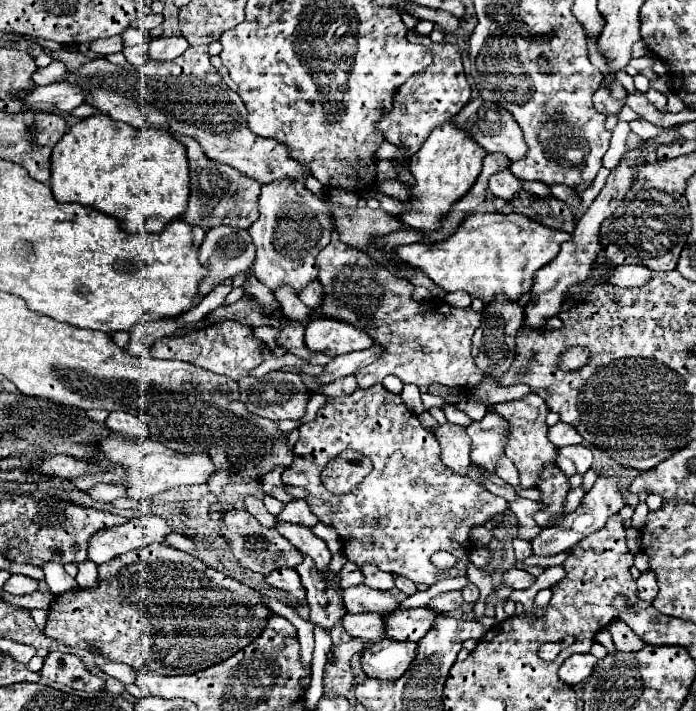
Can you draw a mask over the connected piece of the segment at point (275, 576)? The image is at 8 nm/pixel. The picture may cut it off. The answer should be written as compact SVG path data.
M291 568L275 570L275 572L267 574L265 578L267 578L267 582L269 582L271 586L277 586L277 588L289 592L289 594L291 594L293 598L297 598L299 602L303 602L303 600L307 598L307 590L303 588L303 584L301 584L301 580L299 580L299 574L297 574L295 570L291 570Z

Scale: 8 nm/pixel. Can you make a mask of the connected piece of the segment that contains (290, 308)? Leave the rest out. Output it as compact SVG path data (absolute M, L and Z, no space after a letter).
M281 288L281 292L275 292L275 298L281 302L281 310L301 324L307 324L311 320L311 310L299 300L299 296L289 288Z

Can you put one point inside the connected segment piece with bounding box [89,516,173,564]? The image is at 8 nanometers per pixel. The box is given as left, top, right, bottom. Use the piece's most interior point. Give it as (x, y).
(138, 532)

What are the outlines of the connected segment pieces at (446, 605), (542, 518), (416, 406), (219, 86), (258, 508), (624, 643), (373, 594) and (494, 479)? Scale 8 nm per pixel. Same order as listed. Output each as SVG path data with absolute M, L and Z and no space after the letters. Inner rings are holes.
M453 590L453 592L439 594L427 606L433 608L433 610L437 610L437 612L441 612L441 614L447 614L447 612L457 610L457 608L463 606L463 592L461 590Z
M547 464L543 470L543 476L539 478L537 488L543 492L543 502L549 504L545 512L537 512L533 518L539 526L549 526L555 516L559 516L559 522L567 516L565 514L565 496L569 490L569 480L563 476L559 466Z
M407 384L407 386L403 388L403 392L401 392L401 398L403 398L403 402L407 404L407 408L409 408L411 412L415 412L415 416L425 410L425 406L423 406L423 402L421 402L421 392L419 392L419 388L417 388L415 384Z
M189 46L175 60L149 60L149 64L141 68L131 64L115 66L107 58L97 58L71 72L67 80L77 80L79 76L81 86L89 92L85 102L97 106L113 120L127 122L135 128L163 128L191 136L211 160L233 166L261 184L275 180L299 180L305 184L311 168L301 160L291 158L285 144L255 136L247 128L243 100L225 84L209 58L207 46Z
M245 496L245 498L243 498L243 504L245 504L245 508L247 508L265 528L273 528L273 526L275 526L275 516L271 516L271 514L267 512L267 508L263 506L263 502L261 502L257 496Z
M613 620L607 630L613 636L613 644L617 650L625 650L625 652L637 652L645 646L645 642L627 626L623 624L623 620Z
M359 584L343 592L343 606L349 614L361 614L361 612L387 612L397 608L399 602L391 596L391 592L371 590L365 584Z
M473 468L473 472L469 472L469 476L473 476L473 480L477 480L477 482L485 484L485 488L487 488L489 492L499 494L499 496L505 498L507 502L513 502L513 500L519 498L519 494L515 492L515 488L509 486L507 482L503 482L503 480L501 480L499 476L495 476L495 474L491 474L491 476L483 476L483 474L479 472L479 468Z

